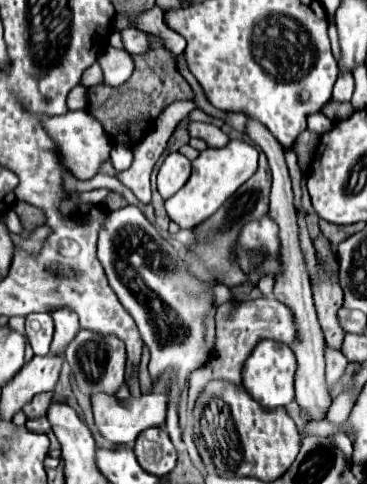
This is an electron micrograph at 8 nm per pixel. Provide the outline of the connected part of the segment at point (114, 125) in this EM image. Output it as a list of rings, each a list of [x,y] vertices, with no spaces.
[[[154,35],[150,39],[152,39],[152,51],[148,51],[144,55],[132,55],[134,73],[124,85],[114,87],[114,89],[96,85],[96,87],[88,89],[88,97],[90,97],[88,113],[94,115],[102,123],[102,127],[108,131],[112,141],[122,143],[122,145],[138,143],[146,133],[146,127],[138,127],[138,125],[154,121],[160,115],[160,111],[164,107],[168,107],[170,103],[174,103],[178,99],[194,97],[194,91],[188,85],[188,81],[176,71],[174,57],[164,47],[164,41],[162,39],[158,41],[158,37],[154,37]]]

